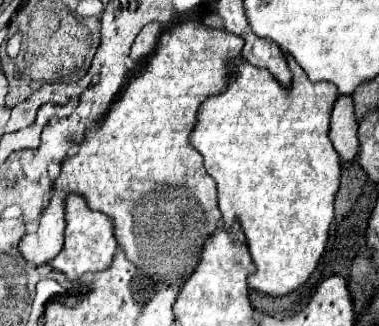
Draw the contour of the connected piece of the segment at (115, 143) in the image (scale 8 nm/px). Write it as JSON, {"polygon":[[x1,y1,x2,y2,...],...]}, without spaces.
{"polygon":[[185,20,181,24,175,24,173,30,165,30,161,34,161,40,159,40,159,46,157,50,151,54,151,60,141,66,139,72,135,72,135,76,127,82,127,86,123,88,119,100,115,100,105,116,105,124,101,124,101,128,97,130,89,130,85,140,77,146,77,152,73,156,69,156,63,164,61,164,61,174,59,178,55,180,55,190,53,190,53,196,51,196,51,202,47,206,47,210,41,214,41,224,37,228,35,234,25,234,19,242,19,252,21,256,29,262,29,264,35,264,35,266,41,266,41,264,47,264,49,260,53,260,61,248,63,248,63,226,65,226,65,212,63,212,63,204,65,204,65,198,69,194,81,194,85,196,87,204,91,210,99,210,107,216,113,218,113,224,115,224,115,236,117,236,117,242,119,246,123,248,125,256,145,274,149,276,153,282,165,282,169,286,177,286,181,288,183,286,183,280,187,280,187,276,195,270,195,264,199,264,199,256,201,256,201,250,203,250,203,244,205,240,211,236,211,232,215,232,215,228,221,226,221,212,219,212,219,206,217,206,217,184,215,180,205,172,203,168,203,162,201,162,201,154,191,146,191,132,195,128,195,120,197,120,197,112,201,108,201,104,209,98,209,96,217,96,221,94,223,90,227,90,227,84,231,80,231,64,239,58,241,54,241,48,243,48,243,40,231,32,225,32,225,30,215,30,215,28,207,28,203,26,199,20]]}

